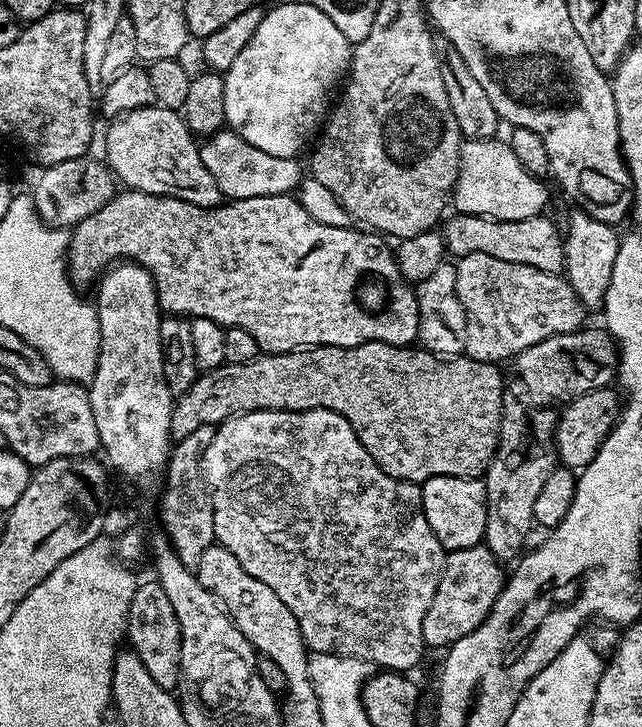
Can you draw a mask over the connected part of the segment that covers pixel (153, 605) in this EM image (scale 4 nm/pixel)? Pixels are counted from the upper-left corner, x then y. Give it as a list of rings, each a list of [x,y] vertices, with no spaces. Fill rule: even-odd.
[[[155,582],[137,583],[134,602],[130,602],[128,611],[128,627],[126,640],[131,651],[142,658],[142,666],[150,673],[150,678],[158,682],[158,686],[172,690],[180,683],[180,627],[174,614],[174,606],[170,606],[170,598],[166,598],[166,590]]]

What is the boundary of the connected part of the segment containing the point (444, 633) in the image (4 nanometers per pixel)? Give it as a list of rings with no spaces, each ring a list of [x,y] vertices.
[[[483,542],[445,555],[434,602],[430,602],[426,618],[422,618],[422,638],[429,649],[447,650],[454,642],[458,642],[458,638],[466,638],[466,634],[482,626],[504,588],[506,572],[500,568],[503,568],[501,561]]]

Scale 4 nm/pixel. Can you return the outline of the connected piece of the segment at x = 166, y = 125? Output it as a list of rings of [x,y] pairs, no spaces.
[[[139,108],[111,121],[104,136],[103,159],[125,189],[155,196],[178,198],[199,208],[218,208],[222,197],[214,174],[206,170],[200,157],[197,137],[174,108]]]

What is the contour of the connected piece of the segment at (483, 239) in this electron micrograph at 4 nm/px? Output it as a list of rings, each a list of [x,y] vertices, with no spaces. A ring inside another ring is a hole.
[[[452,214],[442,224],[444,247],[452,258],[490,254],[490,258],[502,258],[502,262],[534,266],[534,270],[560,274],[564,270],[564,236],[561,229],[560,232],[556,229],[555,222],[546,217],[541,214],[525,220],[491,220],[489,216]]]

